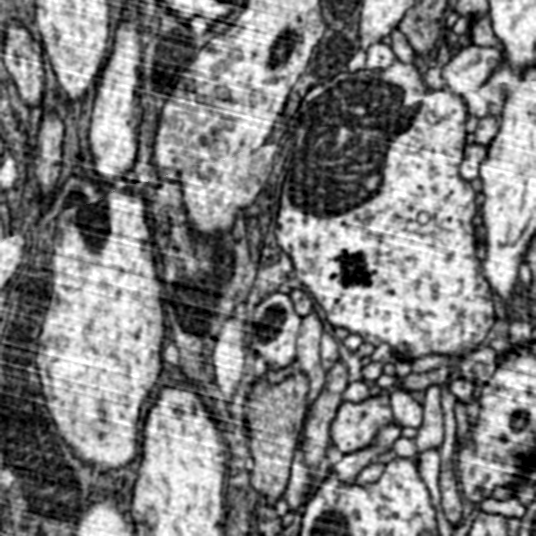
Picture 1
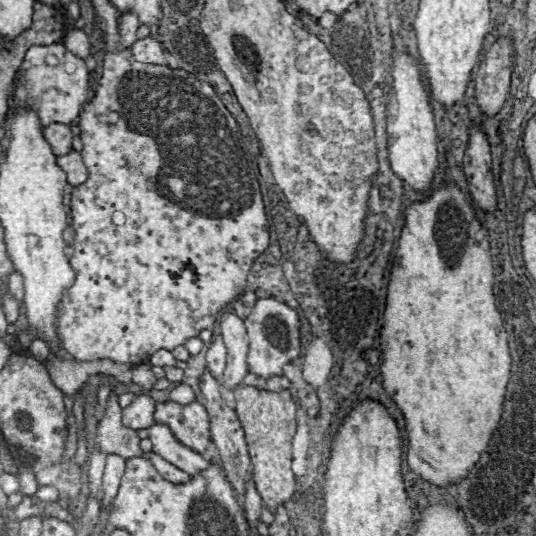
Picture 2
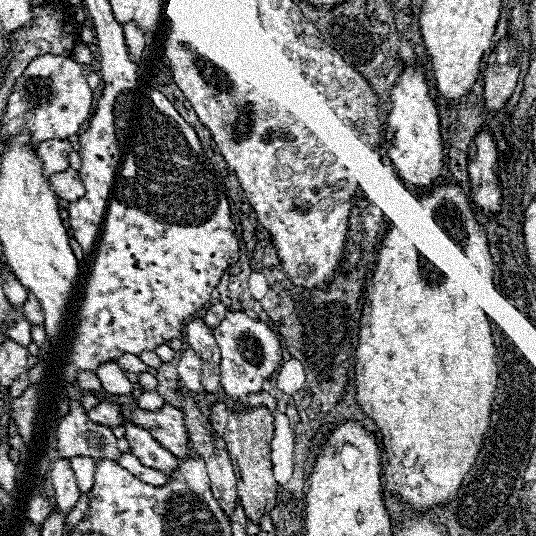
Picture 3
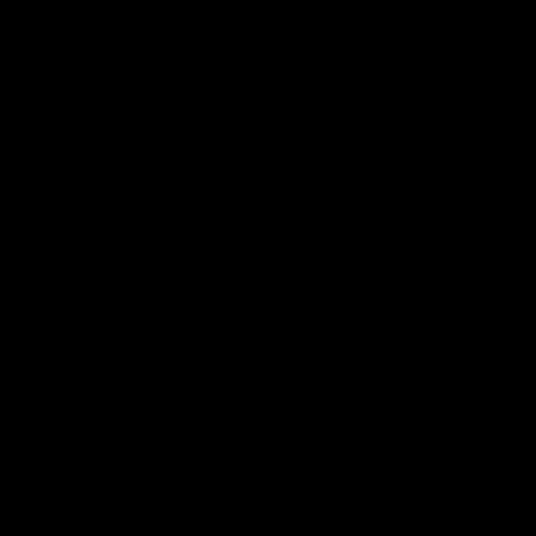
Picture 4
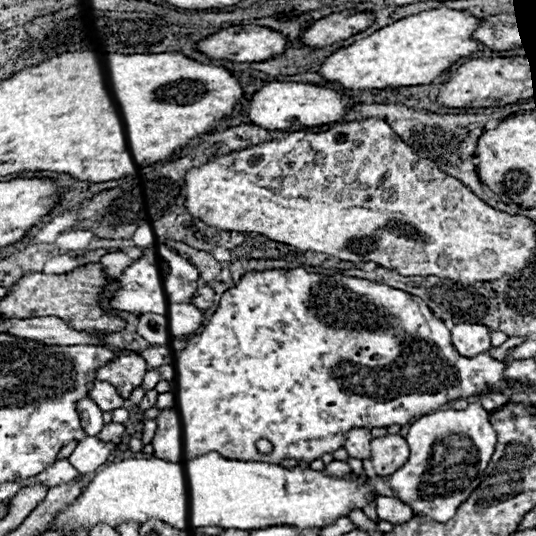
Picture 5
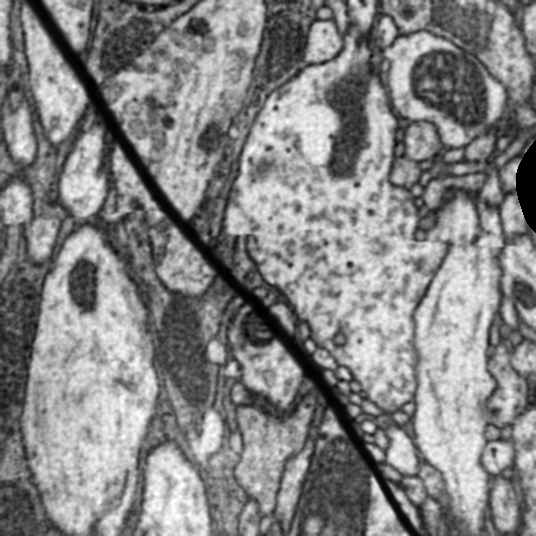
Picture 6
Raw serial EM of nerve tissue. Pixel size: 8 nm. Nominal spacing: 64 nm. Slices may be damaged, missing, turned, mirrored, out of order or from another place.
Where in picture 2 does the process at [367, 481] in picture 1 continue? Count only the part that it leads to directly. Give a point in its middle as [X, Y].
[168, 471]

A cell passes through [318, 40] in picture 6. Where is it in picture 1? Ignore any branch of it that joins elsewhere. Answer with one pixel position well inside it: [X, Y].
[379, 56]

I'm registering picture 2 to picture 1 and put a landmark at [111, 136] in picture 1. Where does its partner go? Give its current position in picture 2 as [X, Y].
[414, 133]

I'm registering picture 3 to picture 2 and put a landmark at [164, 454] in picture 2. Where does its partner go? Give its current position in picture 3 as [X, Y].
[142, 460]

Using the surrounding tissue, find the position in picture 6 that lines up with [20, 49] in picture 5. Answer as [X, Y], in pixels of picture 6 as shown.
[13, 461]

